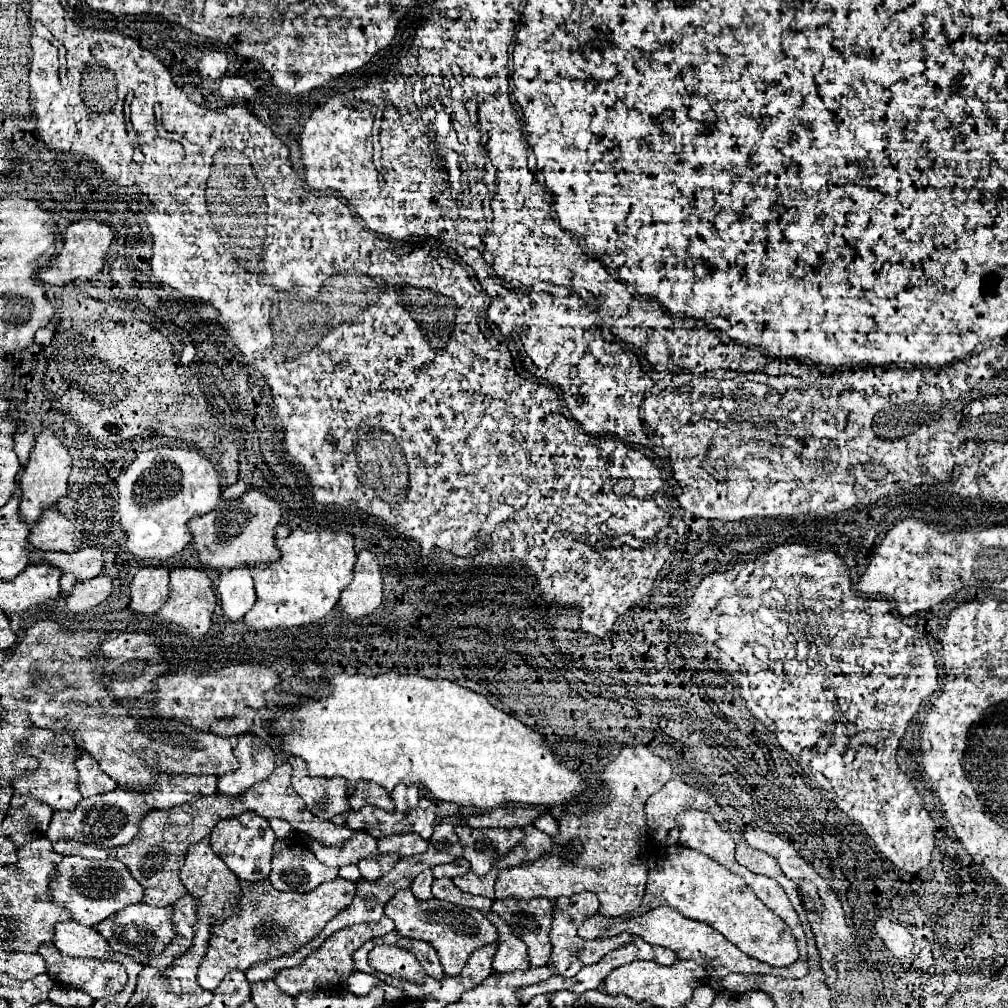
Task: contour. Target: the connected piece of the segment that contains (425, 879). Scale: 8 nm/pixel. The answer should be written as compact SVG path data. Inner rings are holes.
M431 870L421 872L421 874L413 880L413 884L411 884L413 896L417 896L419 900L433 900L431 884L433 884L433 872L431 872Z

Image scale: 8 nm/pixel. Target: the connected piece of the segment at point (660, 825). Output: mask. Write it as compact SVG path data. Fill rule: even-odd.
M669 780L659 792L655 792L647 804L645 804L645 812L647 812L647 824L649 824L649 834L653 840L657 840L661 846L671 846L679 840L679 828L675 824L675 818L679 812L687 810L687 808L697 808L697 810L709 810L711 808L711 814L717 822L725 822L729 820L727 812L717 804L717 800L709 794L709 792L703 792L703 790L697 790L697 788L691 788L689 784L681 782L681 780Z

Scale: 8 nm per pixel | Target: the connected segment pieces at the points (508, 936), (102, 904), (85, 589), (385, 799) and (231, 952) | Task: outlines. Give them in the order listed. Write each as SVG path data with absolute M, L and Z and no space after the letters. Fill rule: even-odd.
M493 912L487 916L499 930L499 946L493 956L493 970L495 972L513 972L513 970L527 970L527 946L523 946L521 940L507 928L499 916Z
M65 856L57 866L57 876L51 880L51 900L71 910L73 920L83 926L97 926L111 914L129 904L141 902L145 888L131 876L131 872L115 858L85 860L79 856Z
M95 576L87 582L75 584L71 594L65 600L67 612L71 614L83 614L91 608L95 608L99 602L103 602L113 592L113 584L107 576Z
M359 784L355 794L349 796L349 806L353 810L361 810L363 806L377 806L383 810L395 808L395 804L391 804L391 796L379 788L379 784Z
M335 878L331 882L323 882L323 886L317 886L309 894L297 894L297 892L279 892L275 890L269 880L259 882L241 882L241 906L239 914L225 920L223 924L213 924L213 936L209 940L207 956L197 972L197 982L205 990L215 990L219 982L233 970L247 972L251 966L259 962L267 962L279 956L287 956L297 952L301 946L305 946L309 940L313 940L329 920L333 920L343 908L347 908L355 896L355 882ZM273 918L277 928L281 932L269 932L259 934L257 928Z

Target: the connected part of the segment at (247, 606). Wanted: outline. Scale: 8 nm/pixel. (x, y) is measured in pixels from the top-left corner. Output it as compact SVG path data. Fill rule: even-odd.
M247 566L221 574L217 590L221 594L223 616L231 622L241 620L255 604L253 578L251 578L251 570Z

